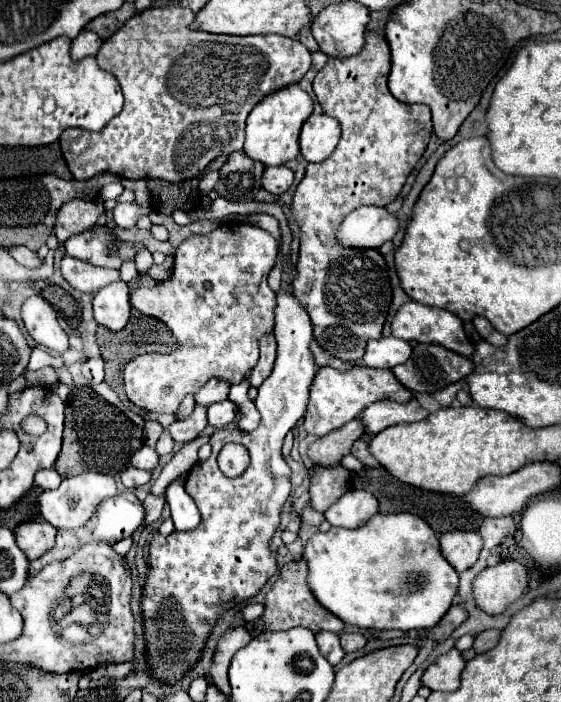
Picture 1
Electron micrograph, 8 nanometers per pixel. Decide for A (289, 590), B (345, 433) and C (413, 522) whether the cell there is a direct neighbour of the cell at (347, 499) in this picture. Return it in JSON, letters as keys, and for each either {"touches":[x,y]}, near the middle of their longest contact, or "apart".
{"A":"apart","B":"apart","C":{"touches":[357,527]}}

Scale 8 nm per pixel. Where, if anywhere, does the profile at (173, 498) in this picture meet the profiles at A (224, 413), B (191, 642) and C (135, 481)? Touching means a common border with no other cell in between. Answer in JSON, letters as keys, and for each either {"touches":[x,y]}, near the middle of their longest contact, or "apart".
{"A":"apart","B":{"touches":[196,507]},"C":"apart"}

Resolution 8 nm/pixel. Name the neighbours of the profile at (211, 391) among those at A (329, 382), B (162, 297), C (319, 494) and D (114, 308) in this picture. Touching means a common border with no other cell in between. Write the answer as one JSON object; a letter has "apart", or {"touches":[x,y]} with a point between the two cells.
{"A":"apart","B":{"touches":[211,379]},"C":"apart","D":"apart"}

